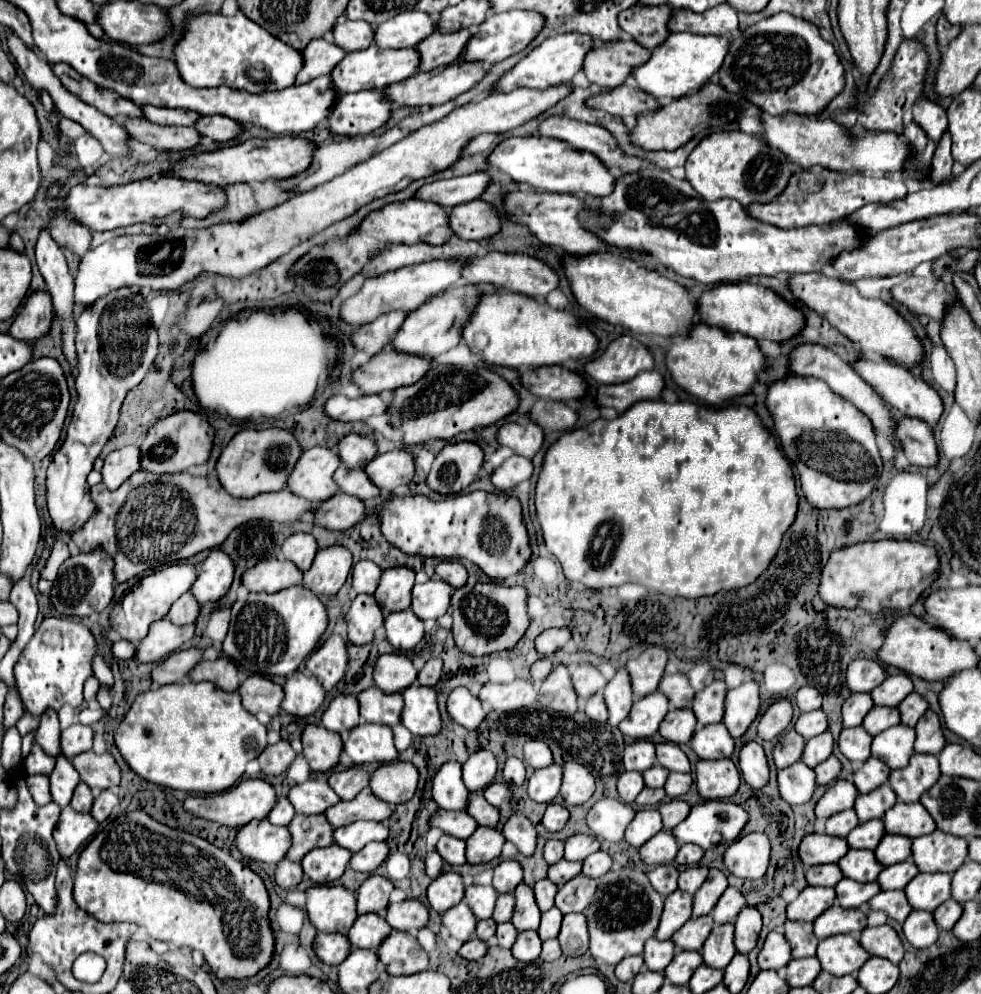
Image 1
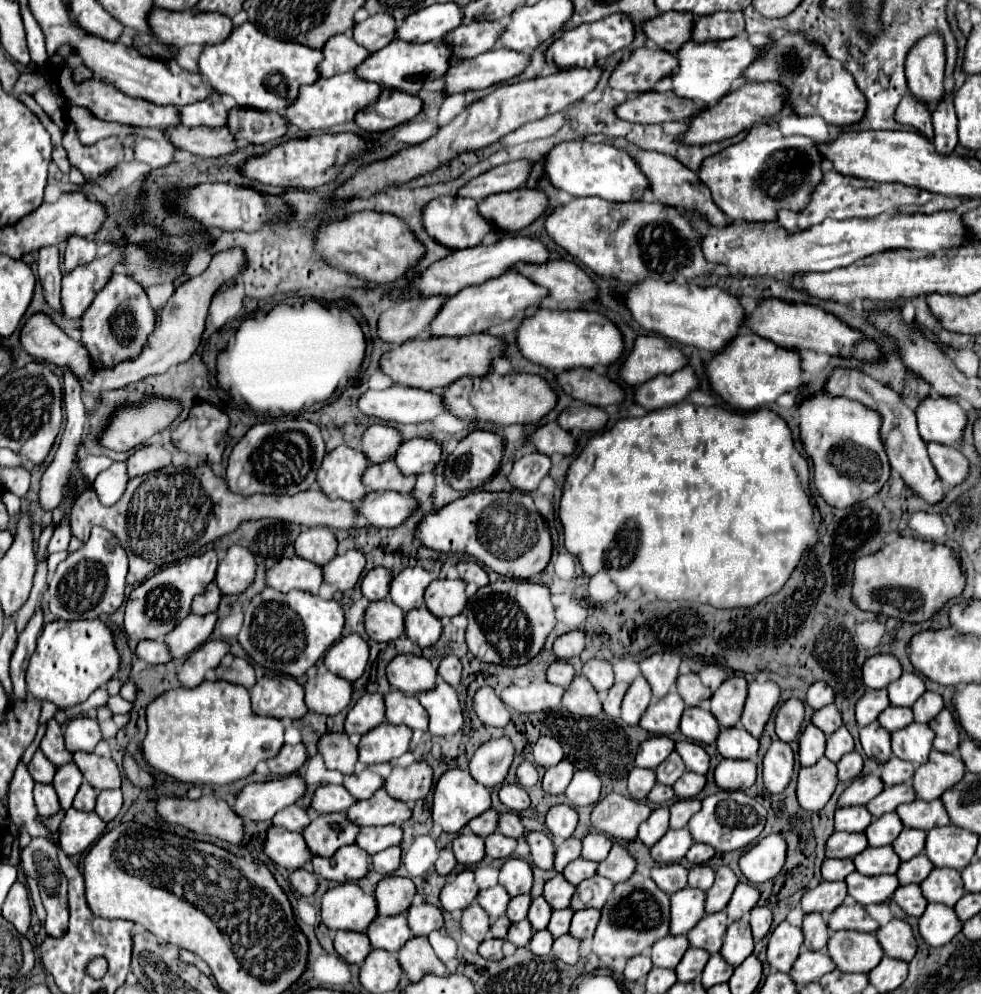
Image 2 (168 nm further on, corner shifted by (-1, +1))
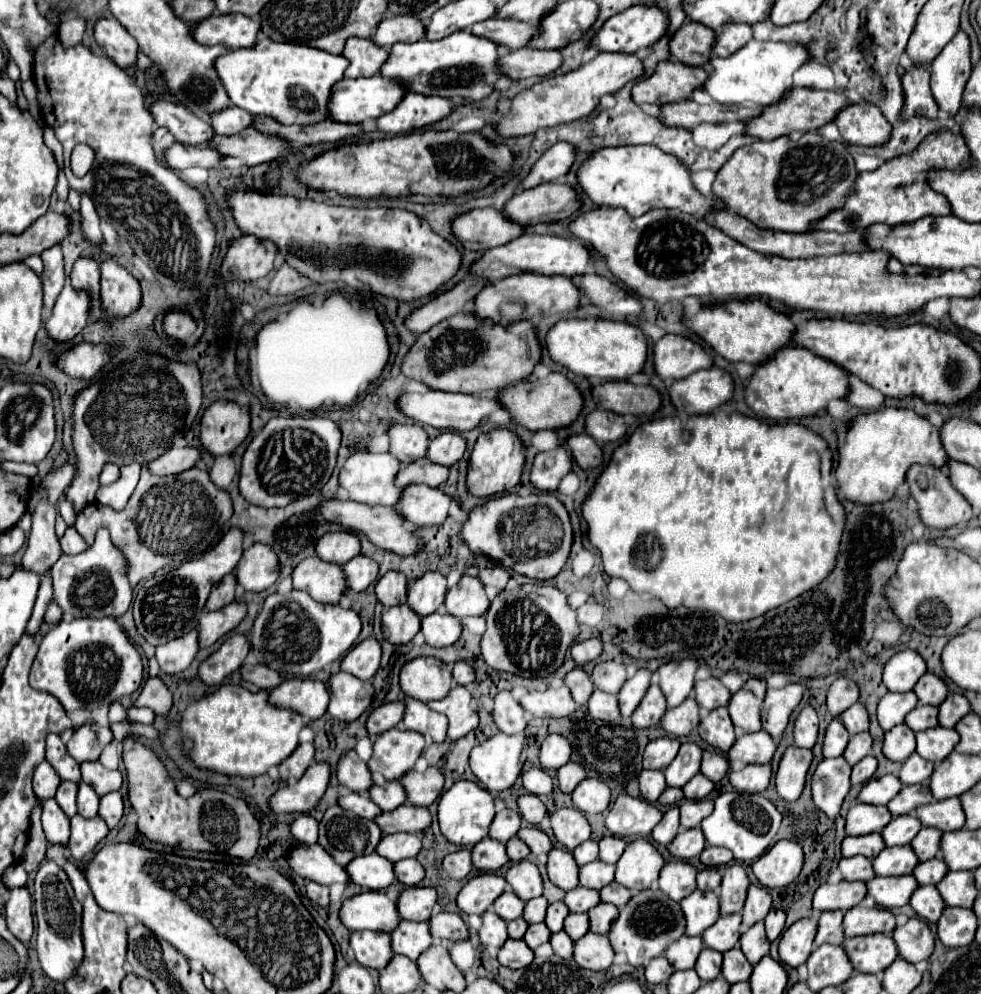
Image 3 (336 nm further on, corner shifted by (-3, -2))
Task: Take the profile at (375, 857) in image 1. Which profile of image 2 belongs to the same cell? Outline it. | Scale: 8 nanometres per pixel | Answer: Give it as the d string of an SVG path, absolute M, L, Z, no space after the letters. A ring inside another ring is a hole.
M393 846L389 850L383 850L375 856L371 856L371 866L375 872L379 872L383 876L393 874L401 866L401 848Z

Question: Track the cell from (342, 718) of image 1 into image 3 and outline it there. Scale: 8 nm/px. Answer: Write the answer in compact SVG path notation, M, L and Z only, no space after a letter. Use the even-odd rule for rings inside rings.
M401 701L383 703L383 705L379 705L377 709L371 711L365 727L367 727L369 737L375 737L375 735L399 725L401 719L403 719L403 703Z

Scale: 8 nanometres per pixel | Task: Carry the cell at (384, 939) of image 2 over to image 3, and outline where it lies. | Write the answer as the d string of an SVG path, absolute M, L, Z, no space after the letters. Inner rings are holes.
M401 921L397 929L391 931L391 949L393 953L405 955L415 961L423 949L431 945L431 935L427 933L427 923L415 923L415 921Z

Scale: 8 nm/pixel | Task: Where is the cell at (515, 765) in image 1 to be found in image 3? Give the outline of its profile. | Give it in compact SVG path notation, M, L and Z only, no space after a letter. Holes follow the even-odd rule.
M529 769L523 773L523 787L533 795L549 795L553 791L553 779L543 769Z

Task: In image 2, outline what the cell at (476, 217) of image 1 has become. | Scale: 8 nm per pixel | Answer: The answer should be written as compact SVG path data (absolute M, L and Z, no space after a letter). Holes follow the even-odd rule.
M517 188L487 196L479 202L479 212L503 232L519 232L535 222L549 206L545 192L535 188Z

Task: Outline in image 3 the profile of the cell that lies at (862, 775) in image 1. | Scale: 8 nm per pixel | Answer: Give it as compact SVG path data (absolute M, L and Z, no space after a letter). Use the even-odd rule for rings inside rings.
M913 753L907 761L903 761L899 779L903 785L913 785L913 783L925 783L933 773L933 763L925 761L917 753Z

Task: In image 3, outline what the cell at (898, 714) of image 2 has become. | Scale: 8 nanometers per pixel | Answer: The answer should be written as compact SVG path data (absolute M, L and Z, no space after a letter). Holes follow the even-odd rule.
M917 705L911 713L905 715L905 725L911 731L923 731L929 727L937 727L937 707Z

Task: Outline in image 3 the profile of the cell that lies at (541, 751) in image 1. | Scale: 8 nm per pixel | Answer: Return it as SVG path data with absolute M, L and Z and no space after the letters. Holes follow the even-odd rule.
M551 733L541 745L539 761L543 769L559 769L563 763L569 761L569 755L571 755L569 741L557 733Z

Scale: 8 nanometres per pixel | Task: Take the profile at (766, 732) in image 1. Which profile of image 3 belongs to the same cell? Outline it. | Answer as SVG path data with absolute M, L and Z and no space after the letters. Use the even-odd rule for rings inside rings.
M803 707L795 719L795 729L793 729L793 741L797 747L807 747L811 749L817 741L817 731L819 731L819 719L813 707Z

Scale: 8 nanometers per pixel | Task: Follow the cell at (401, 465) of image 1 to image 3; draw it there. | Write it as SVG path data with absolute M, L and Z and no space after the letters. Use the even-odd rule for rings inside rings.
M443 431L439 437L435 437L429 443L427 449L427 459L443 465L443 467L451 467L453 463L457 463L465 453L465 441L451 431Z

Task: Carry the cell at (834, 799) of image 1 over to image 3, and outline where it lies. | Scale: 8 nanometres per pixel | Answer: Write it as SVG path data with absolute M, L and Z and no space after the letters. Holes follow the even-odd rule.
M885 775L881 779L871 779L859 791L857 801L867 803L867 805L887 805L901 791L901 787L903 785L895 775Z

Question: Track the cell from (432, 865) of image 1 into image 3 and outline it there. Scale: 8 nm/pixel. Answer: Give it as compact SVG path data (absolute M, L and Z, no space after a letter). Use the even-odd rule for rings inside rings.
M461 849L461 851L455 851L455 853L449 853L445 859L443 859L443 865L441 865L447 875L451 879L465 879L471 871L471 851L469 849Z

